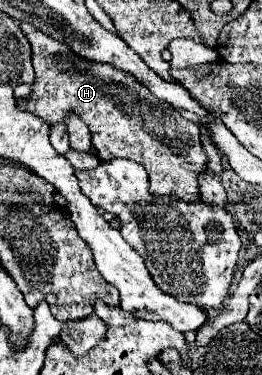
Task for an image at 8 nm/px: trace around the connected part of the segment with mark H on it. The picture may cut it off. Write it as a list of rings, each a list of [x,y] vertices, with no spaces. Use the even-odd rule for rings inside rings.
[[[21,22],[21,30],[31,44],[35,68],[35,84],[31,86],[29,98],[17,100],[17,106],[21,110],[39,116],[49,126],[65,122],[69,114],[77,114],[91,130],[93,148],[99,162],[111,162],[113,158],[127,158],[139,162],[149,174],[149,192],[153,196],[181,198],[181,202],[197,202],[197,198],[201,198],[201,192],[197,190],[197,170],[205,170],[207,156],[199,140],[199,128],[193,126],[193,122],[181,118],[181,114],[177,114],[177,110],[173,110],[169,102],[157,100],[147,90],[147,86],[141,86],[141,82],[137,82],[137,78],[133,78],[131,74],[125,74],[115,66],[107,66],[101,62],[85,62],[83,58],[77,58],[77,54],[73,54],[69,46],[41,34],[41,30],[29,26],[27,22]]]

